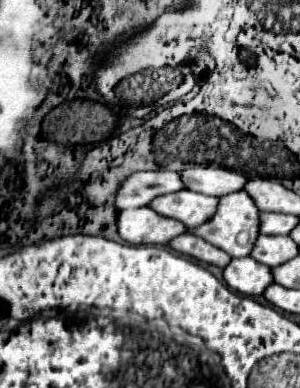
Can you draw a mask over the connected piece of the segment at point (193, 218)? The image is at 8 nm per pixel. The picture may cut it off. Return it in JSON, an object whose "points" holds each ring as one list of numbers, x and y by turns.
{"points":[[181,190,167,196,159,196,149,206,161,216,171,216,183,222,187,228,197,228,199,224,205,224,211,216,215,216,219,198]]}

